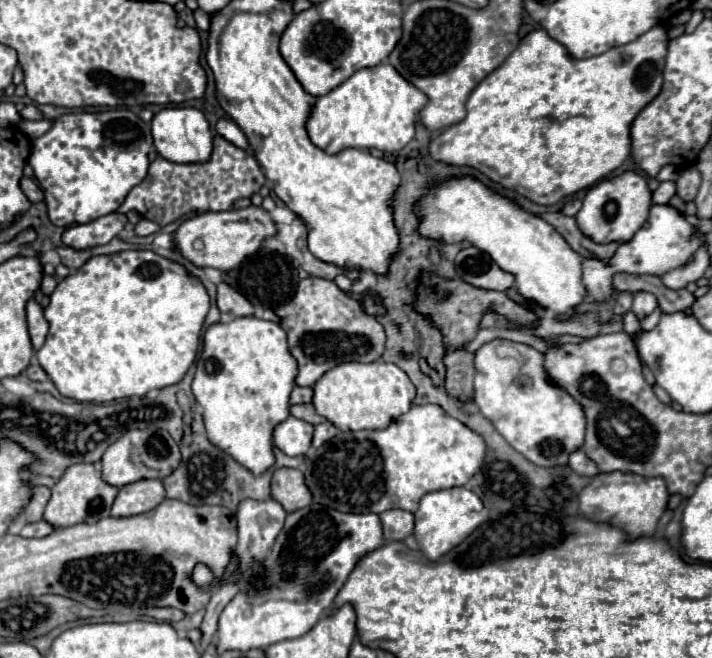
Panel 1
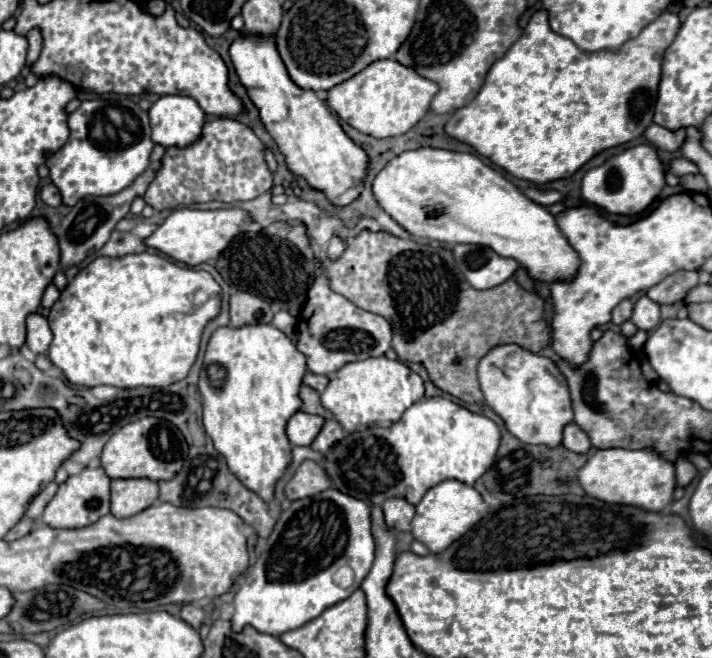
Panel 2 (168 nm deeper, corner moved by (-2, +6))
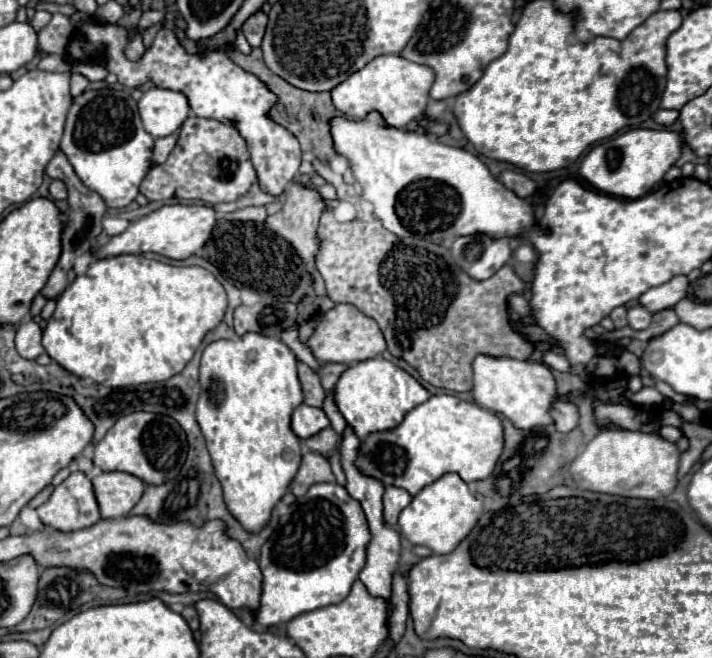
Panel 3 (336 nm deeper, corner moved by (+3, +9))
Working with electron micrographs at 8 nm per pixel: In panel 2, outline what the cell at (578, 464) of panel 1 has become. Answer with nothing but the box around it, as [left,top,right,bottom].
[562,422,590,454]

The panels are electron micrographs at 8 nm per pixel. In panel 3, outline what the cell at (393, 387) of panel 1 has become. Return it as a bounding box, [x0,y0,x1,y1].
[333,357,431,437]

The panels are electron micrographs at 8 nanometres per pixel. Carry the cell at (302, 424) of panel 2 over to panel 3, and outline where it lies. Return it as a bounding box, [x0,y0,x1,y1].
[291,403,329,441]

